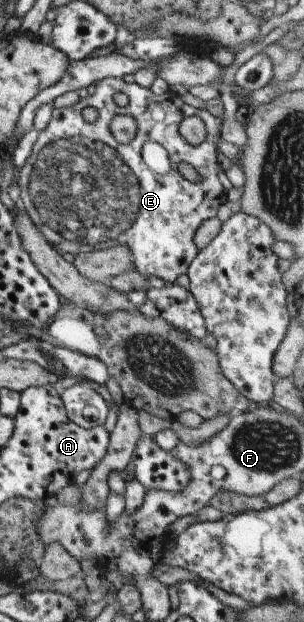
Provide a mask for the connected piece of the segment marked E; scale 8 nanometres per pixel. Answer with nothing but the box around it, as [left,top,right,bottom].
[16,78,226,286]

